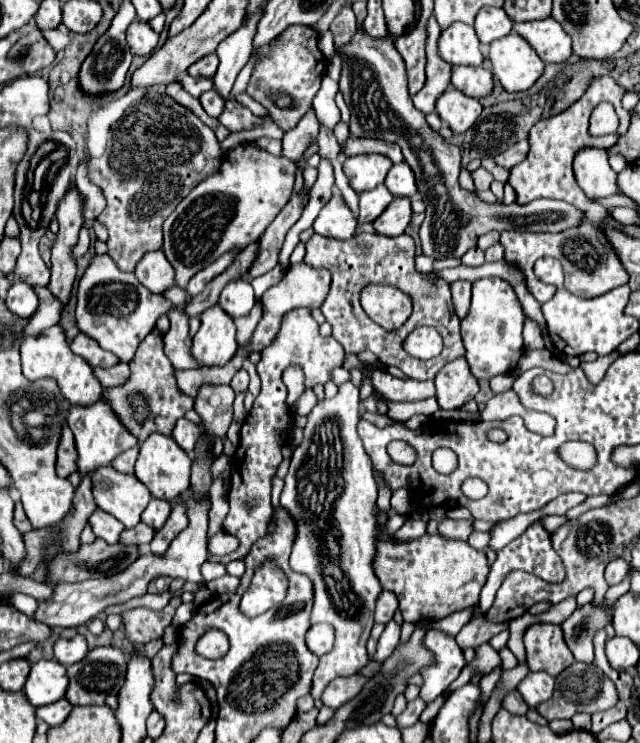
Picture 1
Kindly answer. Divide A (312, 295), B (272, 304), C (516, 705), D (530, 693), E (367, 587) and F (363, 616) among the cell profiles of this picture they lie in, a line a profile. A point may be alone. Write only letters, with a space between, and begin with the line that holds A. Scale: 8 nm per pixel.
A B
C
D
E F

